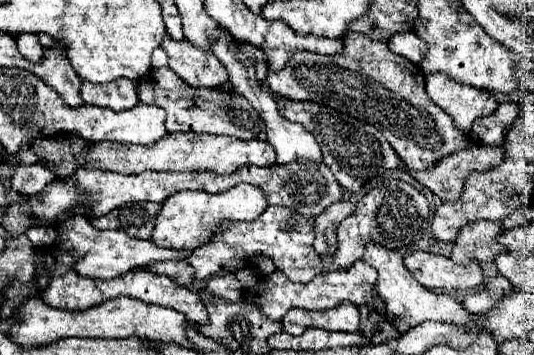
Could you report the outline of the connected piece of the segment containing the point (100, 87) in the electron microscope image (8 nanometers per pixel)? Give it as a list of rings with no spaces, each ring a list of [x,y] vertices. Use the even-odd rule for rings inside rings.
[[[80,80],[80,96],[86,104],[106,106],[112,110],[130,110],[136,104],[140,104],[140,98],[136,96],[138,80],[112,80],[108,84],[92,84],[88,80]]]

